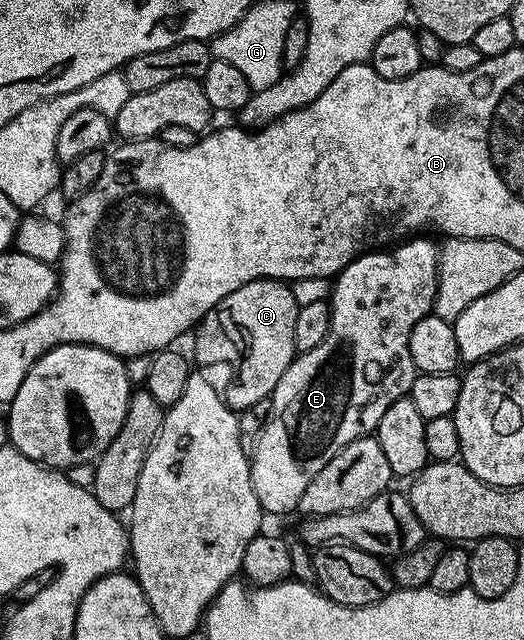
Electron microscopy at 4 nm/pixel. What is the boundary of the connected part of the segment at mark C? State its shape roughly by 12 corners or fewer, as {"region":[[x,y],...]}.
{"region":[[251,280],[196,327],[192,357],[240,412],[293,363],[292,285]]}

